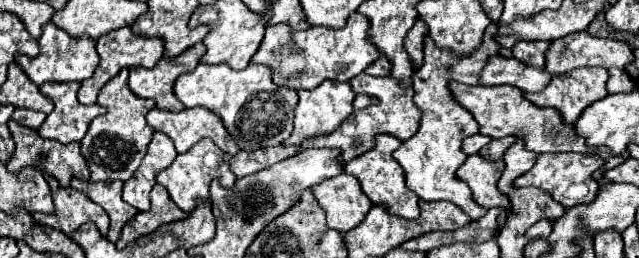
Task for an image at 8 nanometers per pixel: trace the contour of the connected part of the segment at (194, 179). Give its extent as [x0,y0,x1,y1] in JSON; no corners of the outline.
[157,140,235,212]

